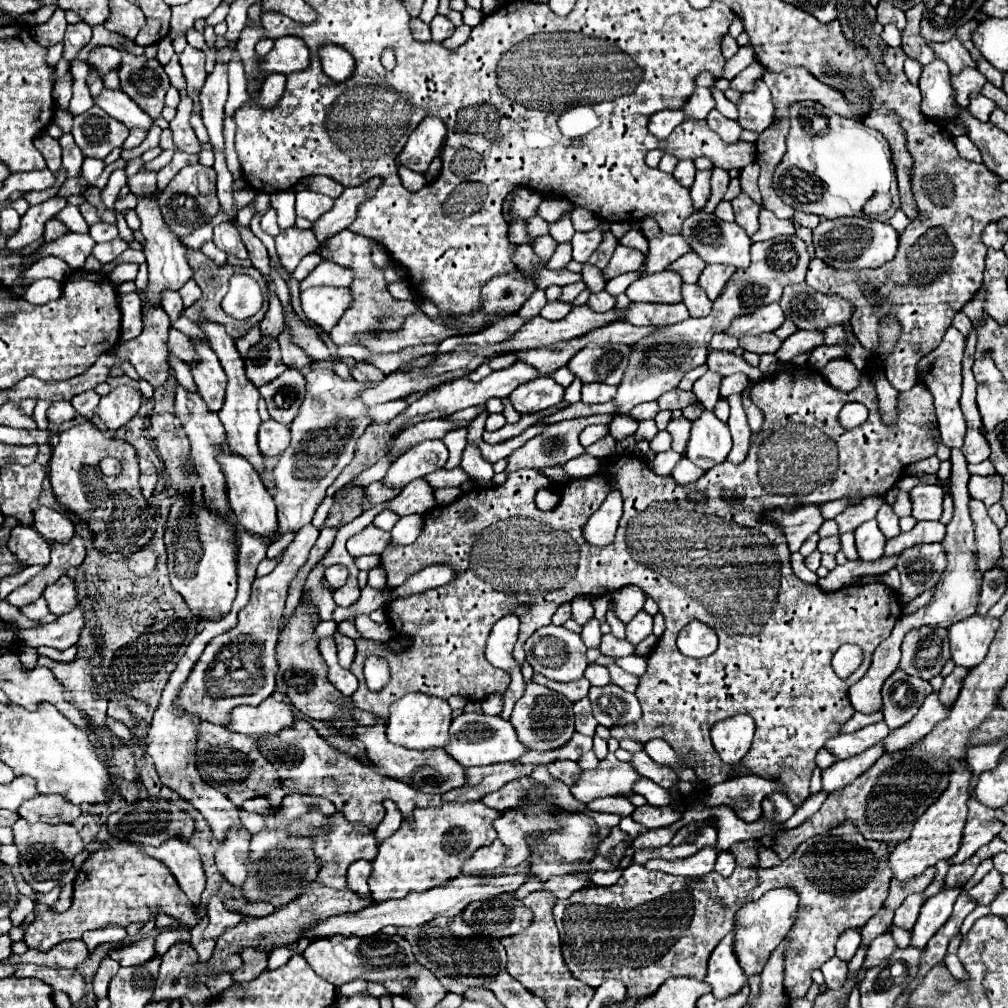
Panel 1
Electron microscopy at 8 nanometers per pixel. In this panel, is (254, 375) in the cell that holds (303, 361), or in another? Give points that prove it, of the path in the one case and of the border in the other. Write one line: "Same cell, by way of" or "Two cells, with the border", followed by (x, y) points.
Two cells, with the border (277, 338), (277, 340), (279, 341), (280, 357), (282, 358), (284, 365), (287, 365), (289, 368)

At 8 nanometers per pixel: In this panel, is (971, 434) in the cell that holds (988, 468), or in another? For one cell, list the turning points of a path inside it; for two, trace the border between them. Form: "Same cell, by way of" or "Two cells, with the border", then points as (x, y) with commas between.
Two cells, with the border (967, 464), (978, 464), (990, 458)

